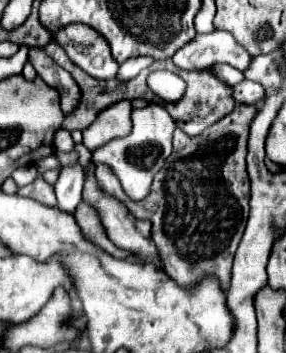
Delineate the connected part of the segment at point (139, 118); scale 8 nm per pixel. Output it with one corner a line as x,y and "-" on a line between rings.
151,103
143,109
133,109
131,117
133,131
127,137
113,139
103,149
97,149
93,153
93,163
107,165
119,179
125,195
133,201
141,201
143,197
147,197
155,173
163,167
167,157
171,155
171,137
175,131
175,123
169,117
169,113
157,103

